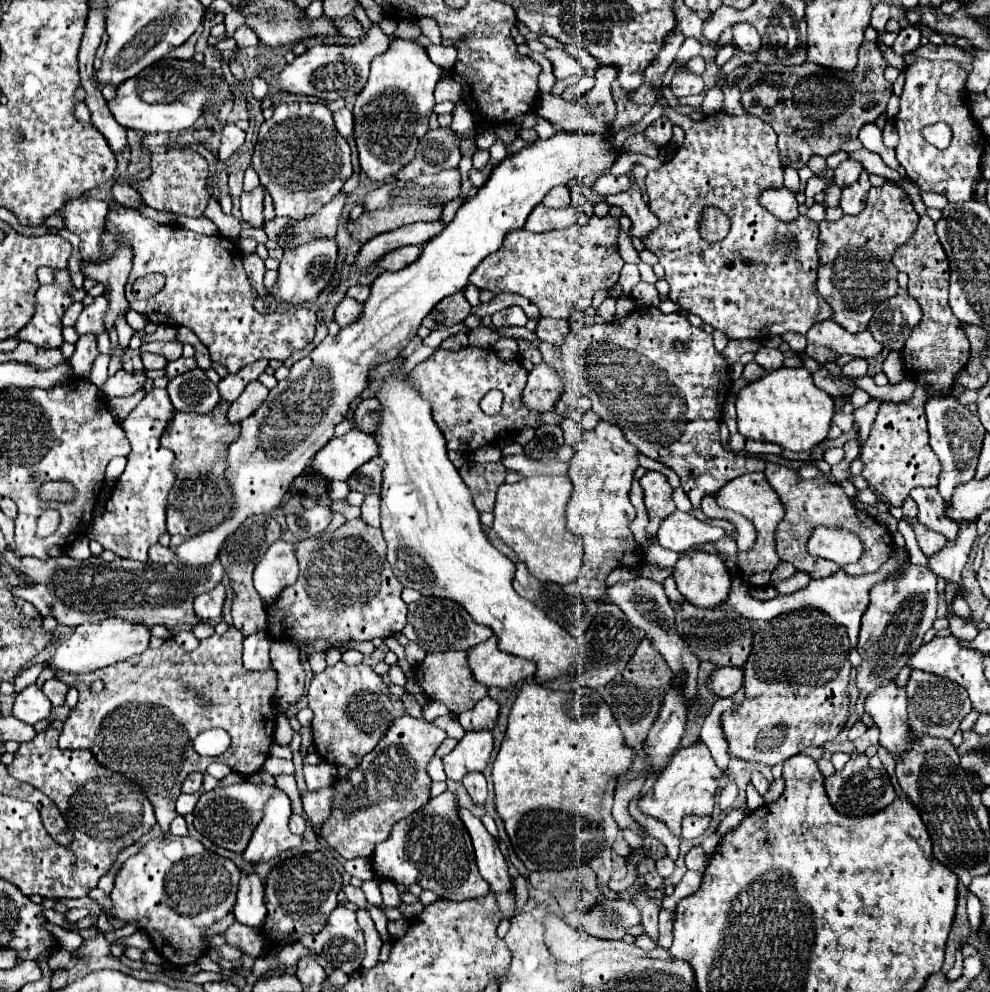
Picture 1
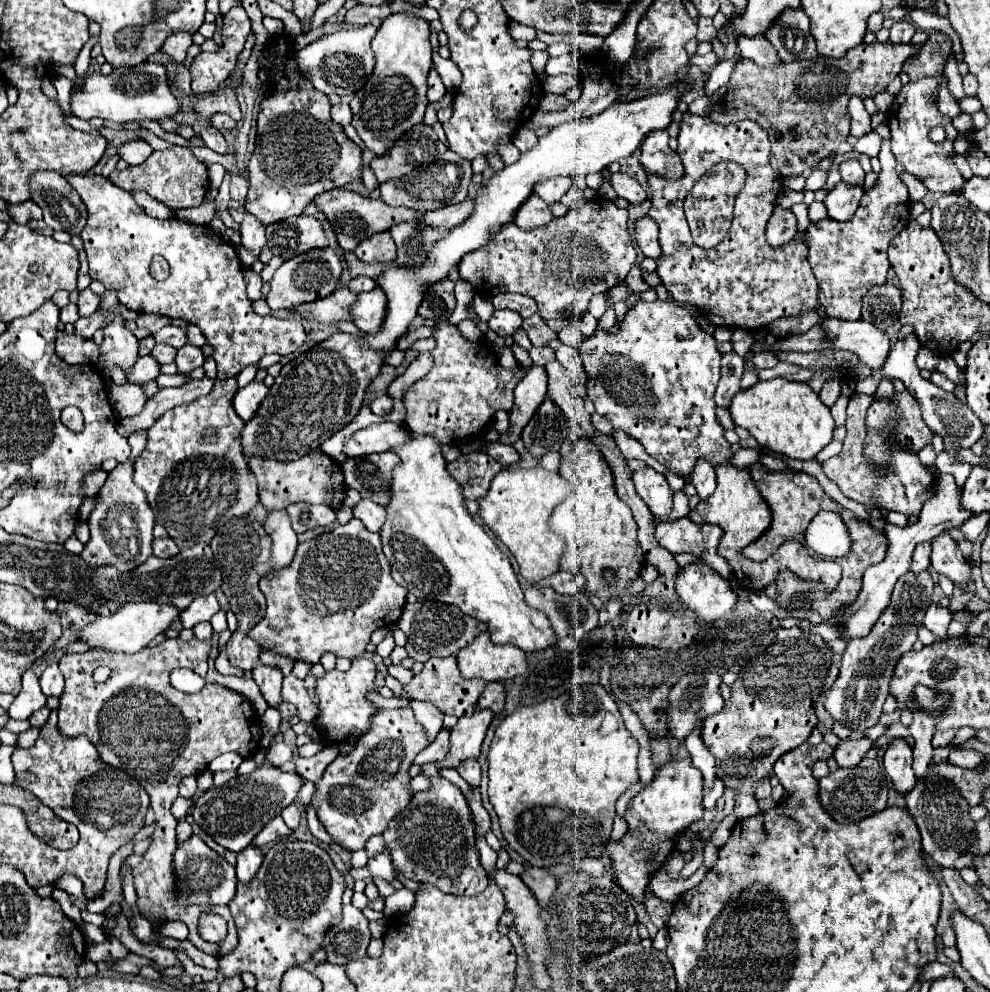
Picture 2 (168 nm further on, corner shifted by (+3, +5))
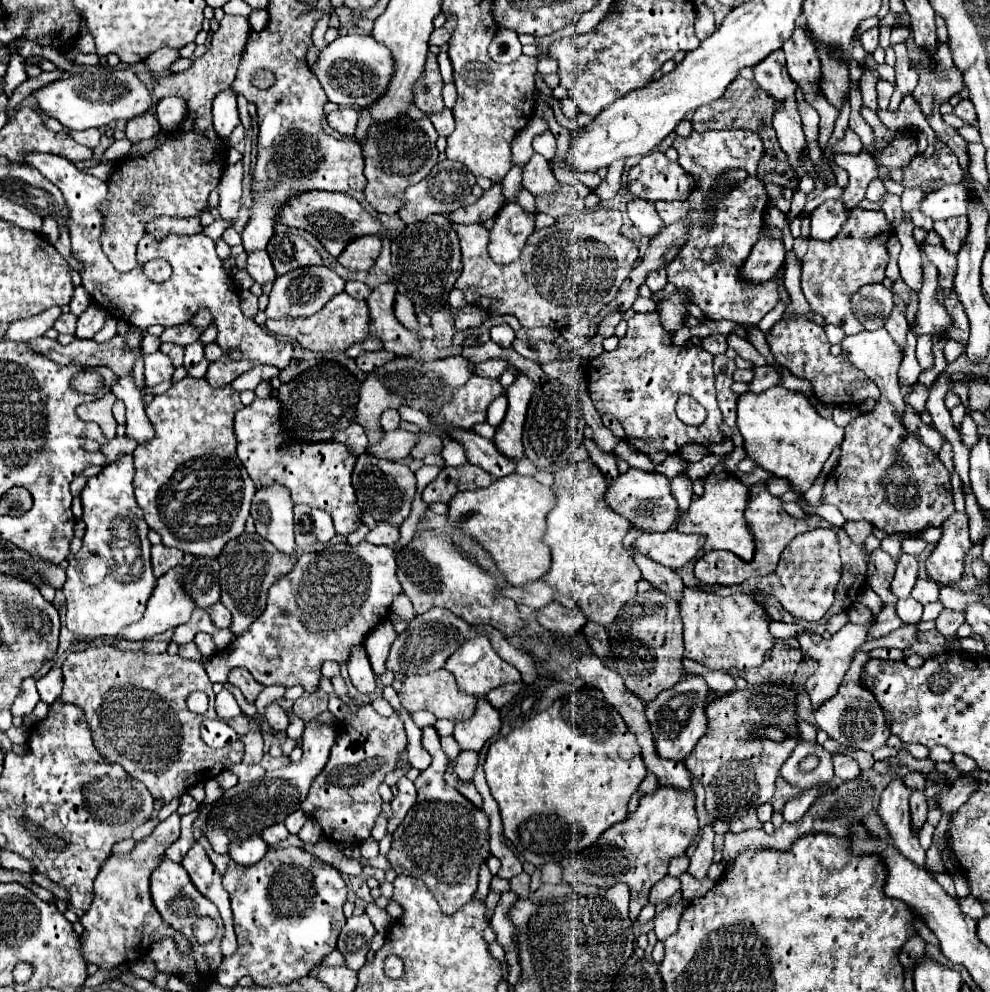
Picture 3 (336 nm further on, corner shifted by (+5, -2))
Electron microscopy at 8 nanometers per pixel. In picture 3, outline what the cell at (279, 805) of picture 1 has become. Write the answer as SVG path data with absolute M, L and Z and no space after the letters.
M273 824L271 828L265 828L265 830L261 832L261 836L263 836L263 840L265 840L269 846L273 846L273 844L285 840L285 838L289 836L289 832L287 832L285 824Z

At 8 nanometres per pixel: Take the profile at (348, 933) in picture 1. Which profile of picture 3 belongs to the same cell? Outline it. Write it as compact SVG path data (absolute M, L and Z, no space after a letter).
M367 914L347 918L347 924L339 934L337 948L343 952L349 968L359 970L365 964L365 956L371 950L373 936L375 936L375 928Z

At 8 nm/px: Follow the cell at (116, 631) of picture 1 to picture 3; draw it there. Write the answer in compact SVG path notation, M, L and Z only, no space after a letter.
M185 554L183 564L179 568L173 568L171 572L167 572L165 576L161 576L157 580L157 586L155 586L155 590L153 590L153 594L151 594L151 598L147 602L147 610L143 614L143 620L127 626L123 630L123 634L121 634L121 638L135 640L135 642L145 640L145 638L161 634L161 632L165 632L169 628L177 628L179 624L185 624L189 620L189 616L191 616L193 608L195 608L195 602L191 600L191 596L187 596L187 592L183 592L183 568L189 568L193 560L195 560L193 554Z

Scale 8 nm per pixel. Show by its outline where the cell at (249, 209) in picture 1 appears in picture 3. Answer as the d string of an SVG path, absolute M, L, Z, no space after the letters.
M263 250L263 252L251 252L249 254L249 260L247 260L247 272L251 274L251 278L257 282L257 284L267 284L267 282L273 282L277 278L275 270L273 270L273 264L269 260L269 254Z

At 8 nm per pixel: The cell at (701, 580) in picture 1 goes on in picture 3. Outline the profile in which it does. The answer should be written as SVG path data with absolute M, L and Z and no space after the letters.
M685 586L681 602L685 656L711 670L749 670L765 662L775 636L769 632L771 618L747 594L717 596L695 586Z

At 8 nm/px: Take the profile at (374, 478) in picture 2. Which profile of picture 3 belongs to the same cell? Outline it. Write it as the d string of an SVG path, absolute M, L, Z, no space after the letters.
M369 452L361 454L357 458L355 470L353 470L353 488L357 494L357 504L363 512L373 514L375 522L389 522L393 526L401 526L401 522L411 512L411 502L415 498L415 474L399 462L391 462L385 458L371 456Z

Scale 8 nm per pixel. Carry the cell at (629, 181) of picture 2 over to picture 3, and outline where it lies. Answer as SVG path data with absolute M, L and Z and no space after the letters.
M631 200L627 206L631 222L639 228L639 232L647 238L657 236L663 230L663 220L655 212L653 204L647 204L647 200Z

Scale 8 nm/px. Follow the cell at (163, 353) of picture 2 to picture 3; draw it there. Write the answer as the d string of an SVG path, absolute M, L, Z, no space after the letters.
M161 344L161 348L159 348L161 352L165 352L171 360L173 360L173 364L175 364L175 368L179 368L179 366L183 366L183 356L185 356L185 348L183 346L179 346L179 344Z

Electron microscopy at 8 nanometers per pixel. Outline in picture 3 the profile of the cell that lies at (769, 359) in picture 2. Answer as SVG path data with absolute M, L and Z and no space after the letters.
M759 366L755 368L755 378L749 382L751 392L763 392L773 386L779 386L779 372L771 366Z

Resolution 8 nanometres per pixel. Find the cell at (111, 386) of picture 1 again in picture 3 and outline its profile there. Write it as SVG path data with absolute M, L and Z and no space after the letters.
M153 352L145 354L145 382L147 386L155 386L159 382L167 382L173 378L175 366L171 364L171 358L163 352Z

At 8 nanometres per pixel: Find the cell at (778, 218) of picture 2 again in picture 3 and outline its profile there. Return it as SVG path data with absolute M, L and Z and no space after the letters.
M761 238L753 246L751 256L747 256L739 272L743 272L745 280L751 280L753 284L755 282L761 284L763 280L771 280L775 276L775 272L783 264L783 258L785 258L785 250L781 240Z

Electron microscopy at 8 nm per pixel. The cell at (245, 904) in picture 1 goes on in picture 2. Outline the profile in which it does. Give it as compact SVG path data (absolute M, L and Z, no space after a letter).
M247 847L237 855L237 881L243 885L249 885L253 881L253 877L257 875L259 867L263 861L263 853L261 849L255 847Z

